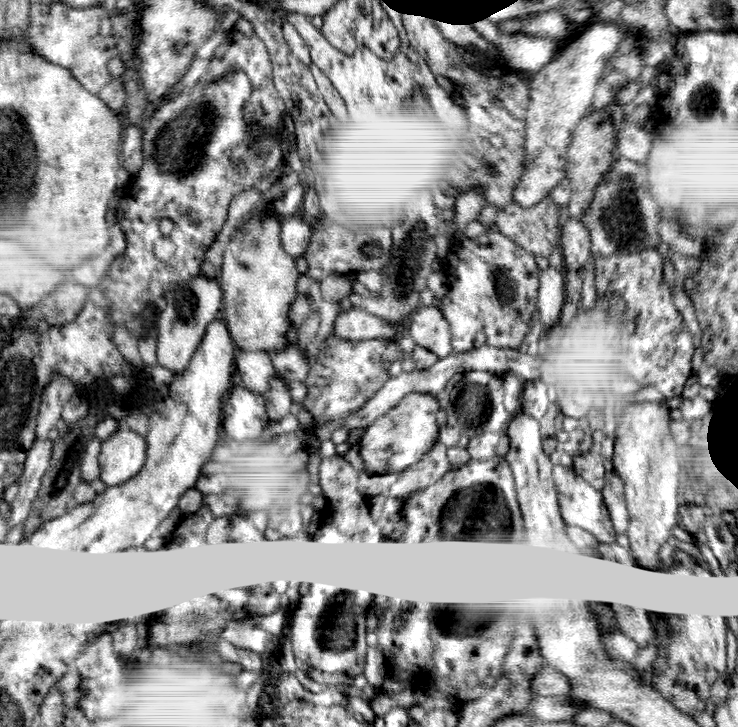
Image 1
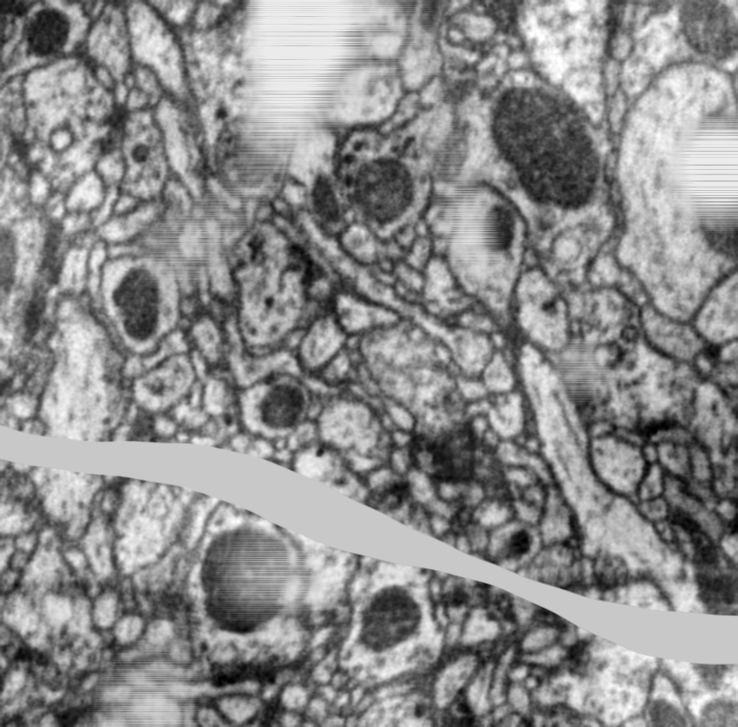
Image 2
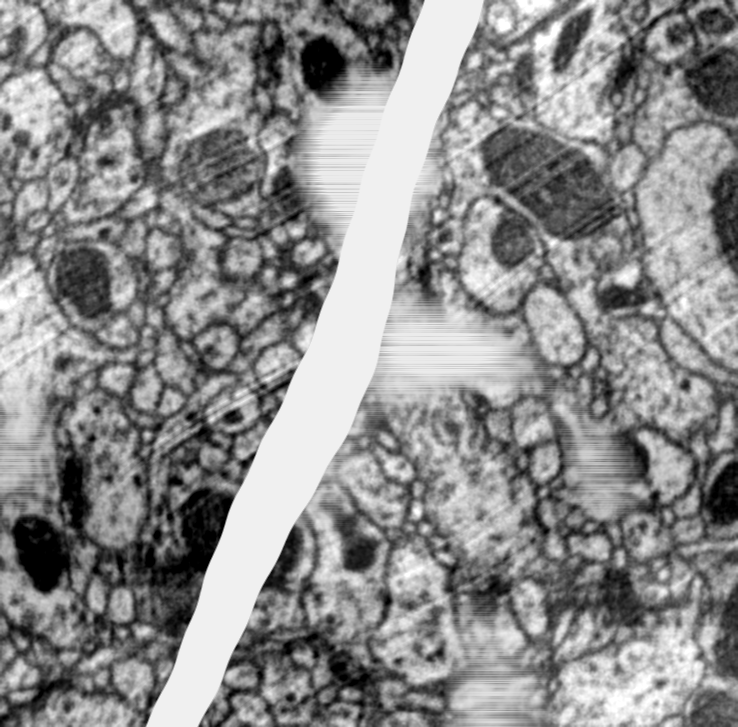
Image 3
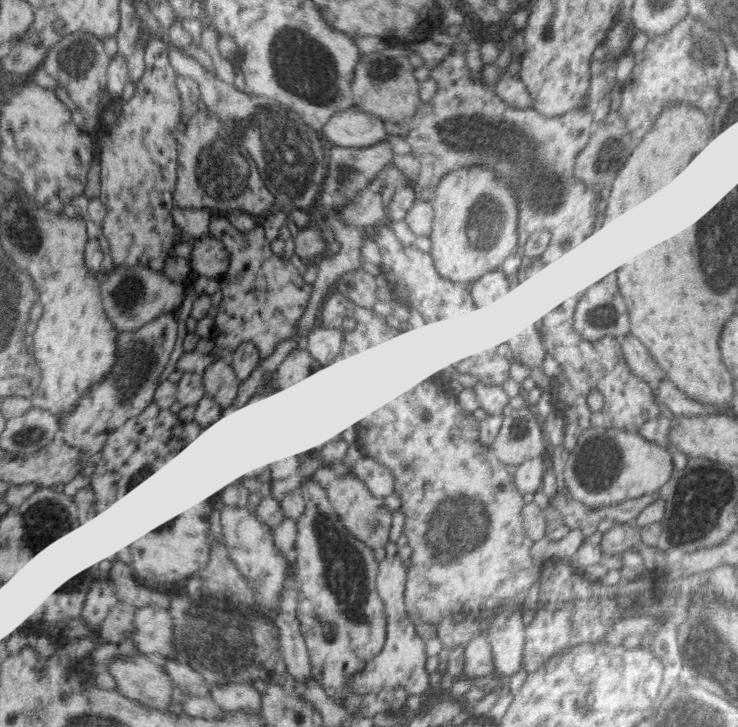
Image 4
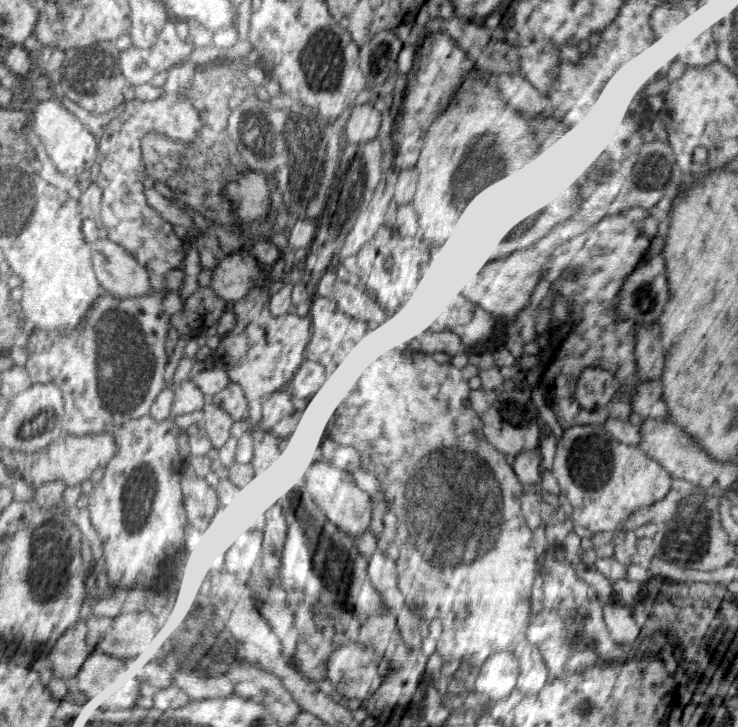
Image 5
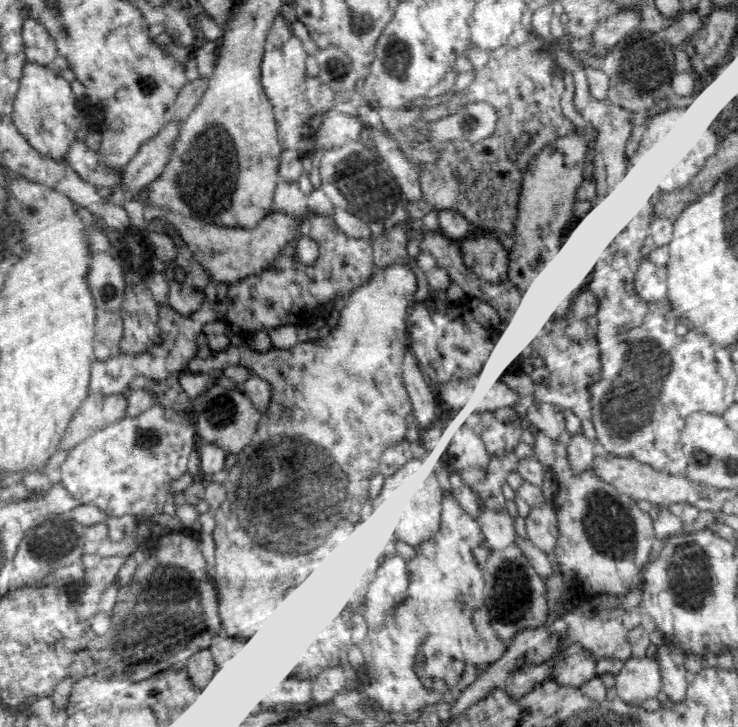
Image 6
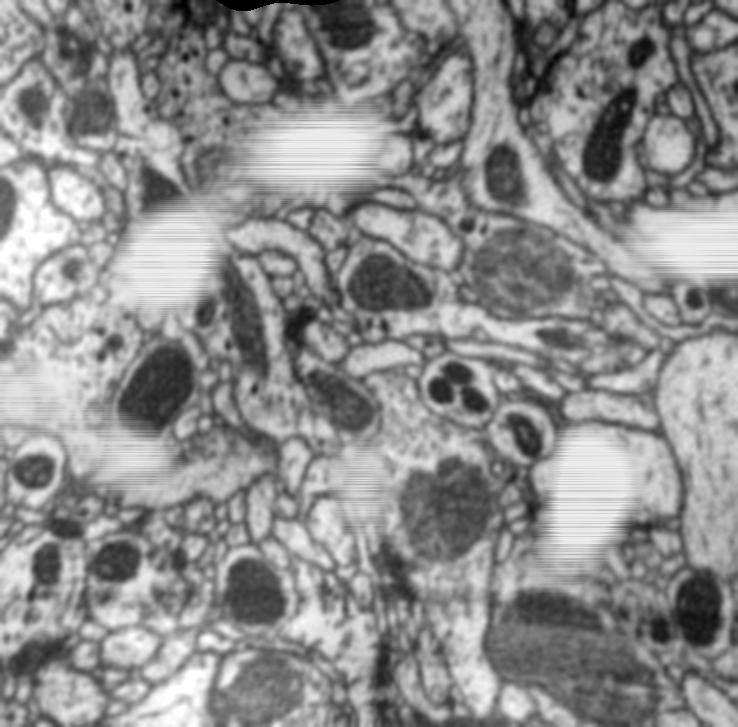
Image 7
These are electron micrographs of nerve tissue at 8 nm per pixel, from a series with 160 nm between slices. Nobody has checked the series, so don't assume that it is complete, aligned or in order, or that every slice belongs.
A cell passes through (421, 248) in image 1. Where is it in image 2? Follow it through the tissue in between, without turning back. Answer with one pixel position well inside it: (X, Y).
(313, 161)

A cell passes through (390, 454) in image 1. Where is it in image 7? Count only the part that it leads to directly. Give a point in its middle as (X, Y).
(326, 523)

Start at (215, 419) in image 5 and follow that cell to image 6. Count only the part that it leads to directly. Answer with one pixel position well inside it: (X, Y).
(500, 465)

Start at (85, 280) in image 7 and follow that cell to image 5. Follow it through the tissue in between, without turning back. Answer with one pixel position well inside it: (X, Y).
(122, 277)

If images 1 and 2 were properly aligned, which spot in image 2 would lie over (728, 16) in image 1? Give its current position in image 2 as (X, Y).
(44, 40)

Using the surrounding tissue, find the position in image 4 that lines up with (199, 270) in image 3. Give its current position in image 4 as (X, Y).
(234, 271)

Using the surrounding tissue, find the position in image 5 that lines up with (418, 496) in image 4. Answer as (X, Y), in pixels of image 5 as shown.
(407, 468)

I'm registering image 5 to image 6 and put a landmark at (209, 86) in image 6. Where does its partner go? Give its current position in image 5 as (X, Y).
(501, 74)

